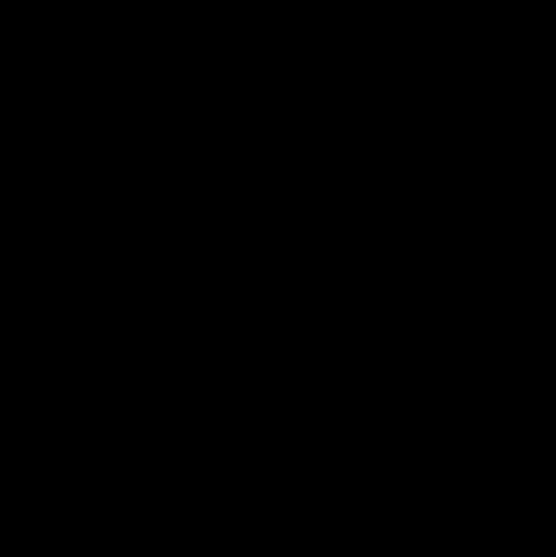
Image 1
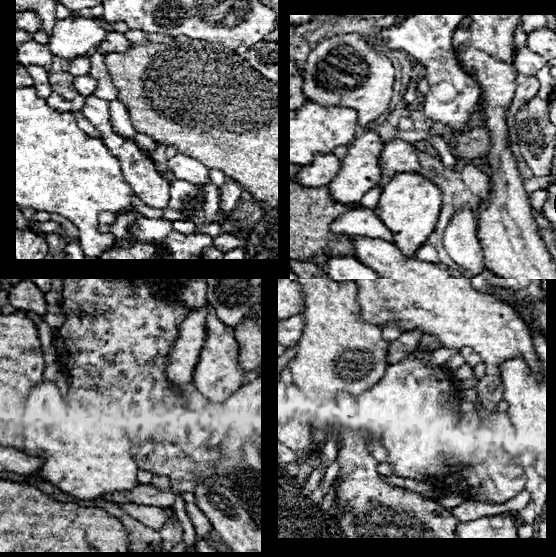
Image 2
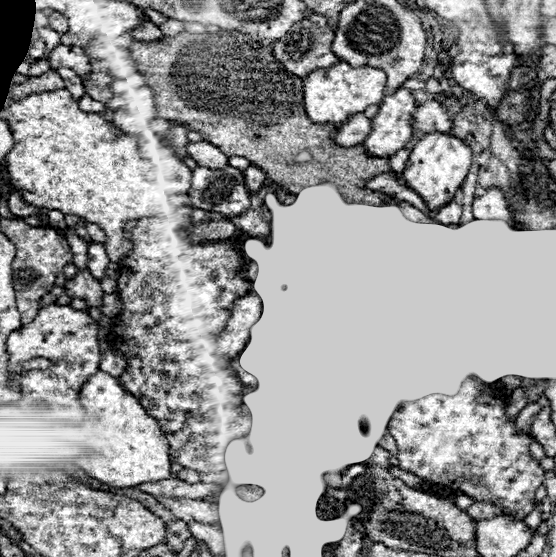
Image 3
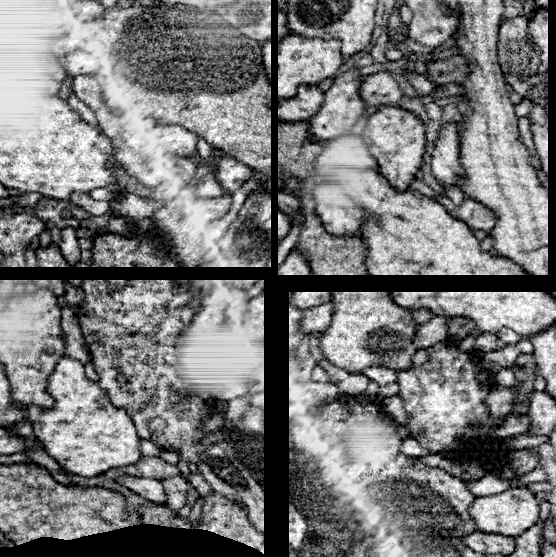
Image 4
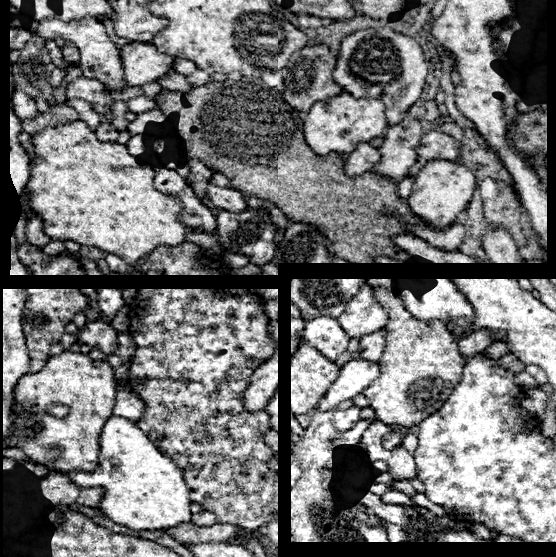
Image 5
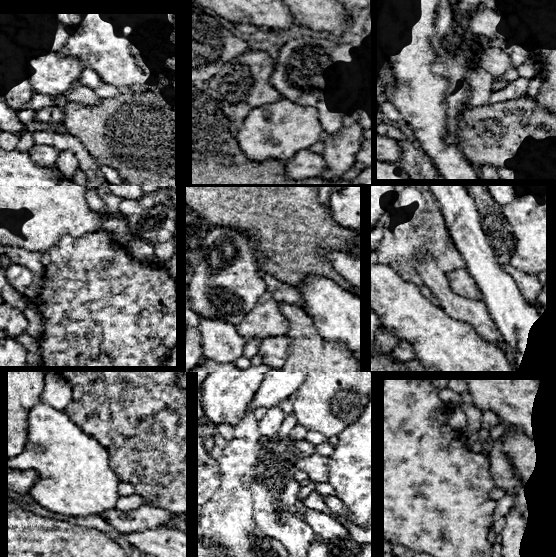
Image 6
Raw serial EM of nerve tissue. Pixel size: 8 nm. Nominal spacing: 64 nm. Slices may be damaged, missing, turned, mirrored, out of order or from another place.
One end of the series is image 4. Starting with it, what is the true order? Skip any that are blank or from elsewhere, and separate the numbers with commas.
4, 2, 3, 5, 6

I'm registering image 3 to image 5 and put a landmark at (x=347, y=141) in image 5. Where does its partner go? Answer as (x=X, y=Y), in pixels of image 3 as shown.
(x=346, y=110)

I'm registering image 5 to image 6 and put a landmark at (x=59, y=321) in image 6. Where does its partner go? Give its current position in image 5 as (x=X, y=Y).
(x=151, y=344)

